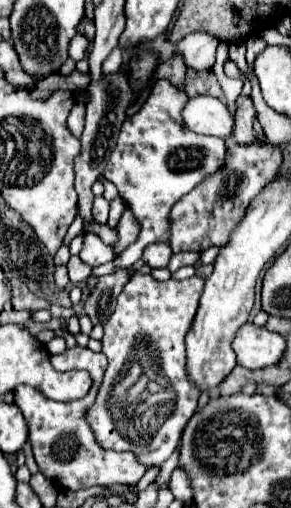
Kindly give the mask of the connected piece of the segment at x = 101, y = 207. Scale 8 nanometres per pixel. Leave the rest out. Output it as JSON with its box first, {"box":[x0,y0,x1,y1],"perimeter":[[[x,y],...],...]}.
{"box":[92,196,108,220],"perimeter":[[[98,196],[98,198],[94,198],[94,202],[92,202],[92,216],[94,216],[94,220],[108,220],[108,200],[104,200],[102,196]]]}

